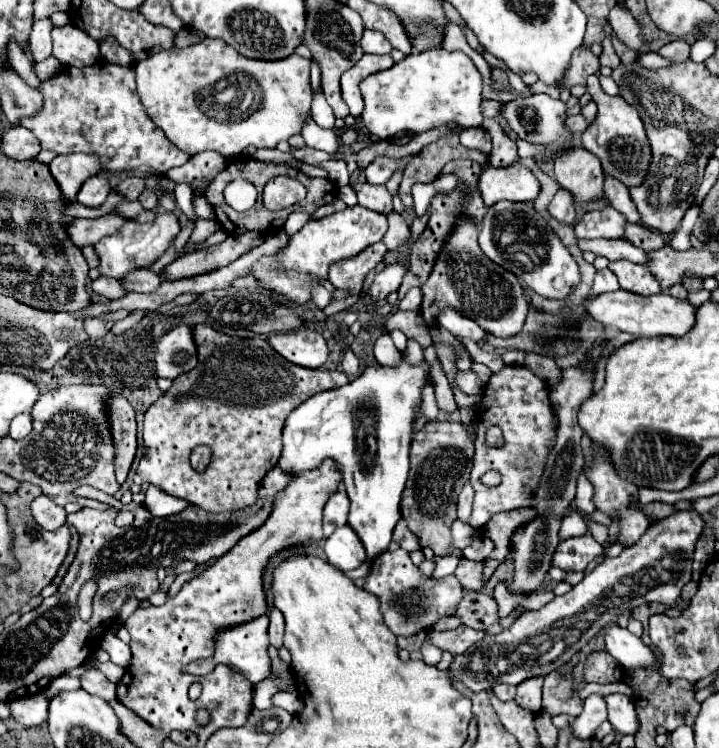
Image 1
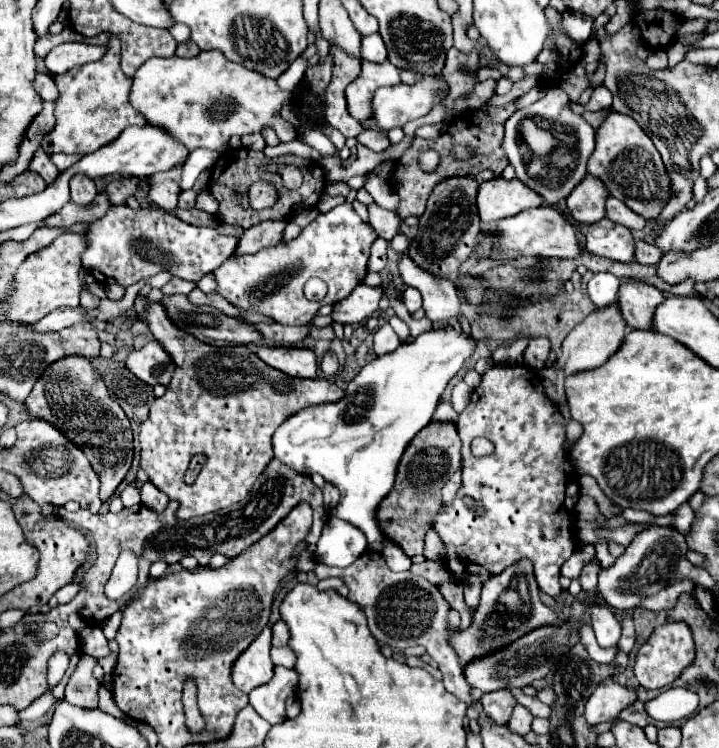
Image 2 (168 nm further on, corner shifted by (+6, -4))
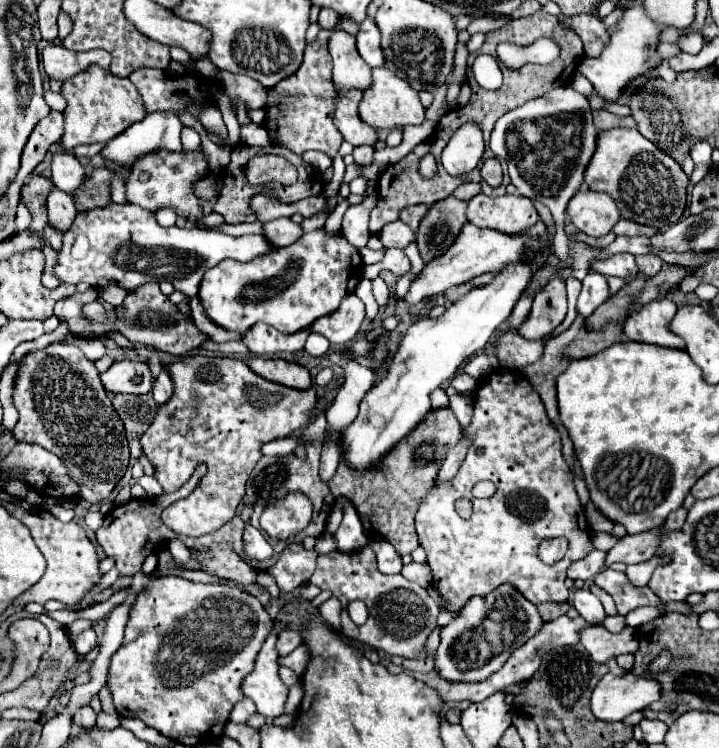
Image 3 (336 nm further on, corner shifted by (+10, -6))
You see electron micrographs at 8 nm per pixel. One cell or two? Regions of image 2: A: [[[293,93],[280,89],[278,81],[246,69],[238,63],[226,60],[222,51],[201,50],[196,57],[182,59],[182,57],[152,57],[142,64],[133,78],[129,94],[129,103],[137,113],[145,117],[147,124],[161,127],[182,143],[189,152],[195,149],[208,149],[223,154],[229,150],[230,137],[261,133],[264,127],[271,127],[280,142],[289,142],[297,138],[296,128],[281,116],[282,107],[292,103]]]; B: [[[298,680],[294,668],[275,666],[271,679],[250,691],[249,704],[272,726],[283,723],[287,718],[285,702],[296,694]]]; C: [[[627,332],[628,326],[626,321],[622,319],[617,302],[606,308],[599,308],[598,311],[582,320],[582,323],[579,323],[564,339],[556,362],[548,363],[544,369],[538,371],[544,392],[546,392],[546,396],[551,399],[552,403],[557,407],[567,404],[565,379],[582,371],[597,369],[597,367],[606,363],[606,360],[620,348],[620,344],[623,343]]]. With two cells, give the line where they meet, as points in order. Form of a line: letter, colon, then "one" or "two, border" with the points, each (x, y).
A: one
B: one
C: one

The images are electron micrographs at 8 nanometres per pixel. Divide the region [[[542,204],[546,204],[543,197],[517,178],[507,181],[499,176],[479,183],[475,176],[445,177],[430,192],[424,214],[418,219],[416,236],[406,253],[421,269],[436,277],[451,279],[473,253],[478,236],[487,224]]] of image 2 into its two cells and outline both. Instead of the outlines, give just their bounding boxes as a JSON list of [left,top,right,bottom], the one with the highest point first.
[[406,176,484,279],[477,176,546,227]]

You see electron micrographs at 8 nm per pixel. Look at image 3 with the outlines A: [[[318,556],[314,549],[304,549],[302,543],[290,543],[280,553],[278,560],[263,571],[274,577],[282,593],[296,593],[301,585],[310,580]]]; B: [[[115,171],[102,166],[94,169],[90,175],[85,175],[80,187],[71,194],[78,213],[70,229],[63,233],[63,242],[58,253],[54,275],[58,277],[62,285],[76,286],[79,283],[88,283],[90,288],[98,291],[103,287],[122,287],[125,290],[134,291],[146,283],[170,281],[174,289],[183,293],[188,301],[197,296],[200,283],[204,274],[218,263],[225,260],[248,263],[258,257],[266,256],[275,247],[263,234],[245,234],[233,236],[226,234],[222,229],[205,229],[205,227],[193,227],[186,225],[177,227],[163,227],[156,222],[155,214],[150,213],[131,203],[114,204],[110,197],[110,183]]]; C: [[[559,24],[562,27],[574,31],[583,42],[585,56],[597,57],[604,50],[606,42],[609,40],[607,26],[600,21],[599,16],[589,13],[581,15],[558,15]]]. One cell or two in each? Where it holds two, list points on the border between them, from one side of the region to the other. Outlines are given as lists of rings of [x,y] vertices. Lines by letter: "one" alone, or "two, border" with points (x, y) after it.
A: one
B: two, border (111, 202), (104, 206), (97, 206), (78, 212)
C: one

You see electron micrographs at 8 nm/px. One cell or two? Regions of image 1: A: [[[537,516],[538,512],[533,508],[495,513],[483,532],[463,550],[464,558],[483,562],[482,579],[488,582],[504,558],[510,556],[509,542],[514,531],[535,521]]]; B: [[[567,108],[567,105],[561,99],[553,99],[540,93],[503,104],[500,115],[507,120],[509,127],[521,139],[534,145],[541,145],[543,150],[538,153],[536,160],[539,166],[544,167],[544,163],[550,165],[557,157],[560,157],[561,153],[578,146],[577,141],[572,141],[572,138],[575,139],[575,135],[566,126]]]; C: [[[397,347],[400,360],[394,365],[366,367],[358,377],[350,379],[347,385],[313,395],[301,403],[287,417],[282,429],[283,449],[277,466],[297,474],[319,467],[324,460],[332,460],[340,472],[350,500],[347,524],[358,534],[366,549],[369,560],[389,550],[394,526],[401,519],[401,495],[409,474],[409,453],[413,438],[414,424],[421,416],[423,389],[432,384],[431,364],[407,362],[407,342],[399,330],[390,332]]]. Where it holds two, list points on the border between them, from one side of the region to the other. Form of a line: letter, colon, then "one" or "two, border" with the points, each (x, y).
A: two, border (480, 534), (486, 535), (493, 543), (493, 549), (483, 562)
B: one
C: one

